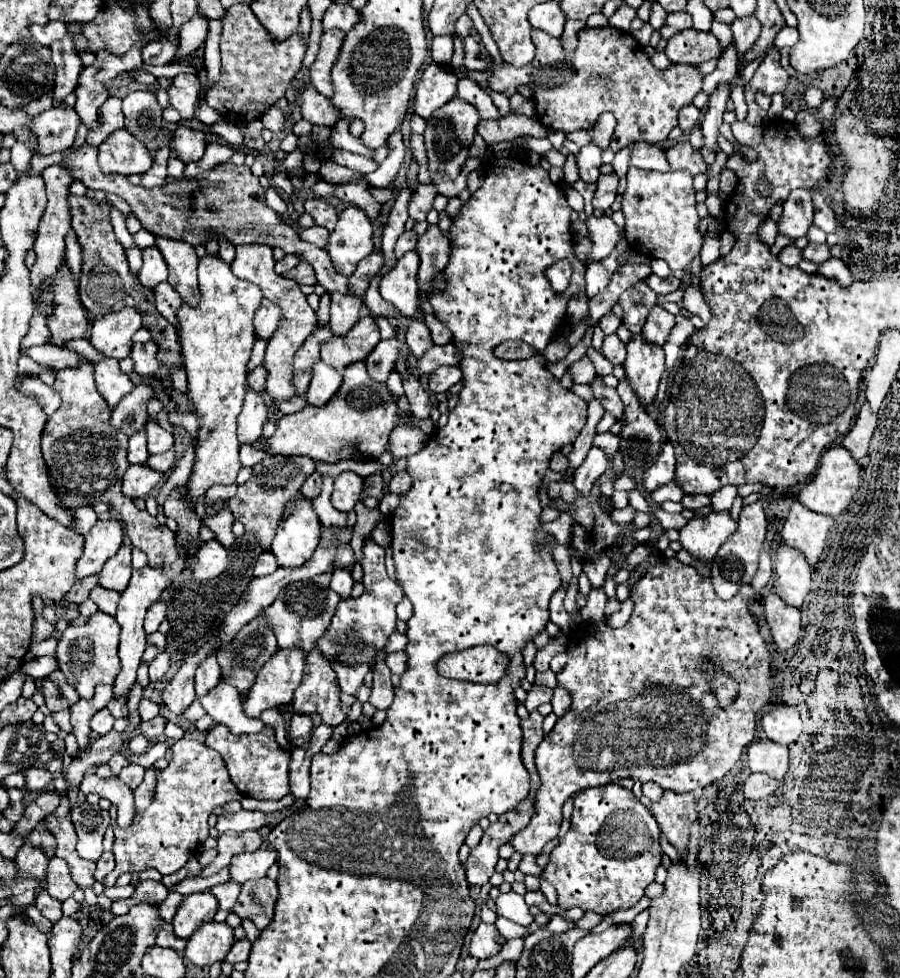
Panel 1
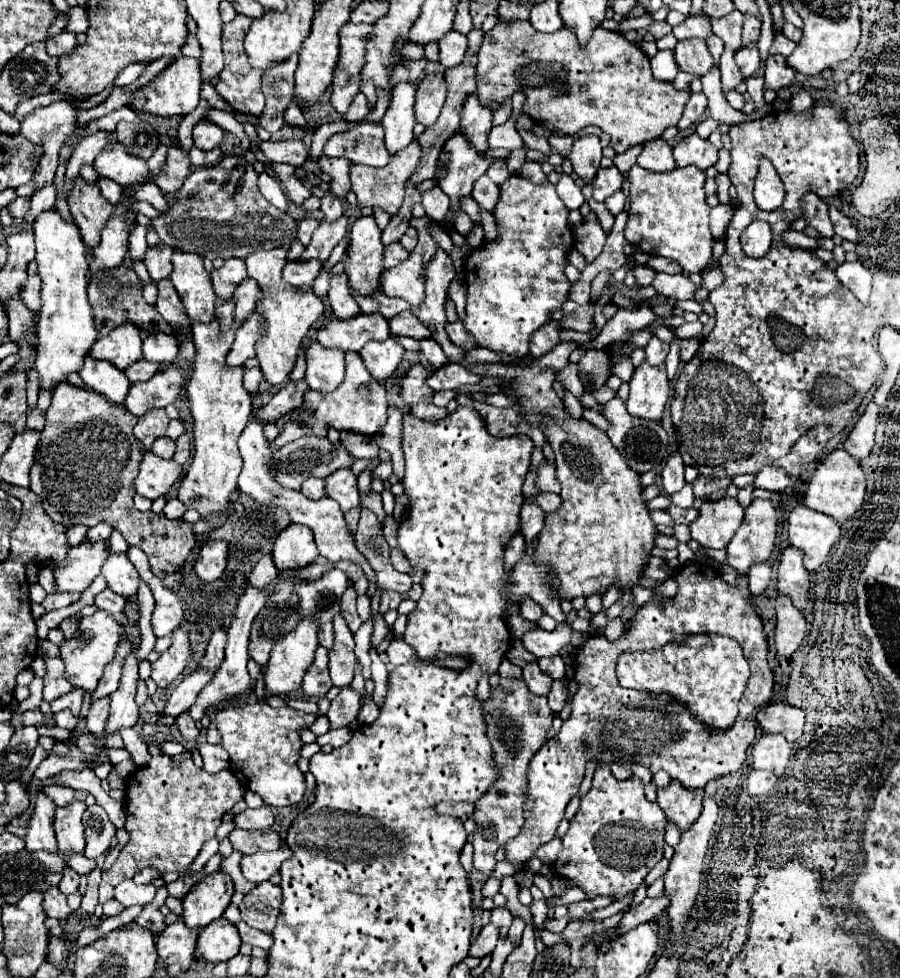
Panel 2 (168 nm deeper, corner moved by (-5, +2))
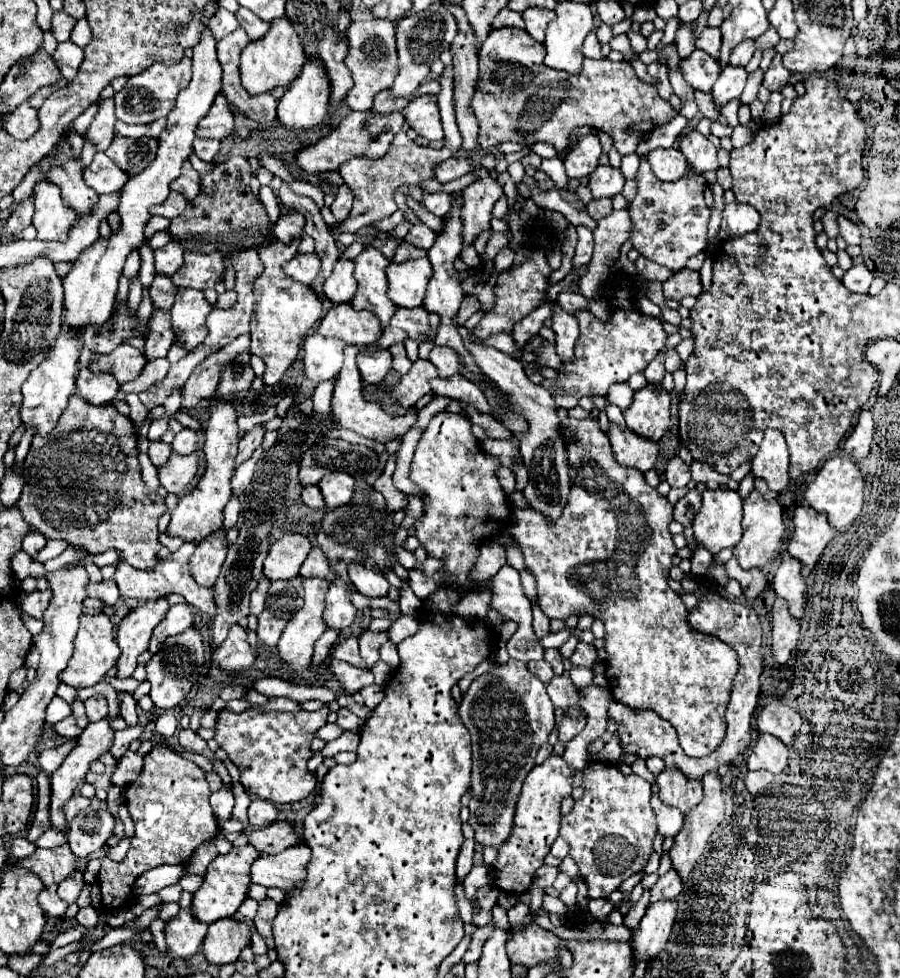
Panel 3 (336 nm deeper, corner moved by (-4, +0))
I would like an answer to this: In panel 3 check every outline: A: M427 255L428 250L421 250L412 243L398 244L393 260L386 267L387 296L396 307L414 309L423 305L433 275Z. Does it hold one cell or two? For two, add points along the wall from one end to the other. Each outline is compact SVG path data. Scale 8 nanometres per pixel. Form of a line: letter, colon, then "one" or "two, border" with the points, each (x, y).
A: two, border (425, 256), (401, 262), (391, 260)

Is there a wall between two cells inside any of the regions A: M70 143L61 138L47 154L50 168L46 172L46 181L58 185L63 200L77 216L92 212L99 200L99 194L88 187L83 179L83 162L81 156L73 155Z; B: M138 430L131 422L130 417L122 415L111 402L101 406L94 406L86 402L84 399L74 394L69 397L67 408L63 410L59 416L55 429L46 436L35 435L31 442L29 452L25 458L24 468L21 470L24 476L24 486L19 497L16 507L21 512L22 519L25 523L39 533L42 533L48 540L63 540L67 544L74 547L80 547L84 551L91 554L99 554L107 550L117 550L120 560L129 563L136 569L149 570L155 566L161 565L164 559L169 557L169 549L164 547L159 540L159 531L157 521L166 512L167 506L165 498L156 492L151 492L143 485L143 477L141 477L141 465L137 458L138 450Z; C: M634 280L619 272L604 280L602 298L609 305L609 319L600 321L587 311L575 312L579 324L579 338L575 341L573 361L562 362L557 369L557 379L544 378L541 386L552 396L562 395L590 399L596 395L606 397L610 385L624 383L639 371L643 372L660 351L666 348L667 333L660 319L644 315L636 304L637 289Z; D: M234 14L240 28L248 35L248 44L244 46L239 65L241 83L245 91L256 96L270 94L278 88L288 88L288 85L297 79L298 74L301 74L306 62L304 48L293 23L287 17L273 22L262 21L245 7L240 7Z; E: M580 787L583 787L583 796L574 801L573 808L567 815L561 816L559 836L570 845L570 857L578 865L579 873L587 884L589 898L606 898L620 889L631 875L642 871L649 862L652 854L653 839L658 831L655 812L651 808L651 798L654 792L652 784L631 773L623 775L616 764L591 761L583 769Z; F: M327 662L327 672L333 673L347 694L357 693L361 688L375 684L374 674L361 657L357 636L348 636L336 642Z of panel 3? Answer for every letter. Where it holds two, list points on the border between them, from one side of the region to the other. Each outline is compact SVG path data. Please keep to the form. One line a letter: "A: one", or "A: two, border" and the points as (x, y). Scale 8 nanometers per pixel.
A: one
B: one
C: one
D: two, border (270, 22), (270, 27), (262, 36), (248, 42)
E: one
F: two, border (331, 655), (345, 660), (358, 668), (368, 669)

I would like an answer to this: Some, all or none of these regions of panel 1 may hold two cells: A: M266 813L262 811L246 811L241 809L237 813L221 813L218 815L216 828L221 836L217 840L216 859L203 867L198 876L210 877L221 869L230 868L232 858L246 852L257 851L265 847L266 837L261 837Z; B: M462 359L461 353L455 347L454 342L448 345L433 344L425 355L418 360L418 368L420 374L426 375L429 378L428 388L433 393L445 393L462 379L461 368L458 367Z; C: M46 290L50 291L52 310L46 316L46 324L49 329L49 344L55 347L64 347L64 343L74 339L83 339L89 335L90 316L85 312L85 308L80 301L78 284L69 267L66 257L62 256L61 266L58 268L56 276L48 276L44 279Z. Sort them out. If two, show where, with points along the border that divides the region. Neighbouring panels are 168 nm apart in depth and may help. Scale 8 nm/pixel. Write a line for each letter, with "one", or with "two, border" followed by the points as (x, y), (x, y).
A: two, border (260, 831), (257, 829), (244, 830), (242, 832), (227, 830), (220, 833)
B: two, border (457, 366), (442, 365), (427, 375)
C: one

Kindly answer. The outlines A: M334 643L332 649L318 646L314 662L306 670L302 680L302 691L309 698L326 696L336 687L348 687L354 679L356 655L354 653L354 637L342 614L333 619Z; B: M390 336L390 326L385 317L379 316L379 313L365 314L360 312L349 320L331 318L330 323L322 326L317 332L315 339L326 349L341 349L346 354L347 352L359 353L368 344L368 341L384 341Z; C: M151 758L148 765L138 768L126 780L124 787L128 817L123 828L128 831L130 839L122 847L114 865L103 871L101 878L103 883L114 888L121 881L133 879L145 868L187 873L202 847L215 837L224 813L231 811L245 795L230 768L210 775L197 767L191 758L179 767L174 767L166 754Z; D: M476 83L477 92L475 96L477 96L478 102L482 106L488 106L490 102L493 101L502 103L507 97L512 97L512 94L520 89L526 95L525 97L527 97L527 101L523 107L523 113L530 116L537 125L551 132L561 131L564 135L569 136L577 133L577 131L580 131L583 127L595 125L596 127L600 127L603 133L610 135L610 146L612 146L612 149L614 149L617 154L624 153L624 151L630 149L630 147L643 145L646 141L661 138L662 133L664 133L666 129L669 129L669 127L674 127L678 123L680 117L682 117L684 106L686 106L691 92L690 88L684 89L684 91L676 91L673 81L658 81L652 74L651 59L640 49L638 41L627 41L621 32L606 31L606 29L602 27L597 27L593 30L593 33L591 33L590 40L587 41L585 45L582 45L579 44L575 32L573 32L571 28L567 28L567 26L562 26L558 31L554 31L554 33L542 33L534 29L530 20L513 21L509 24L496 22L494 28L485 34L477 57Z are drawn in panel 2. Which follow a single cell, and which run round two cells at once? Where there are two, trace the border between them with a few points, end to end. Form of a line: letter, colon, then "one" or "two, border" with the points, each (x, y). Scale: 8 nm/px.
A: two, border (329, 650), (327, 652), (328, 673), (333, 684)
B: one
C: one
D: one

